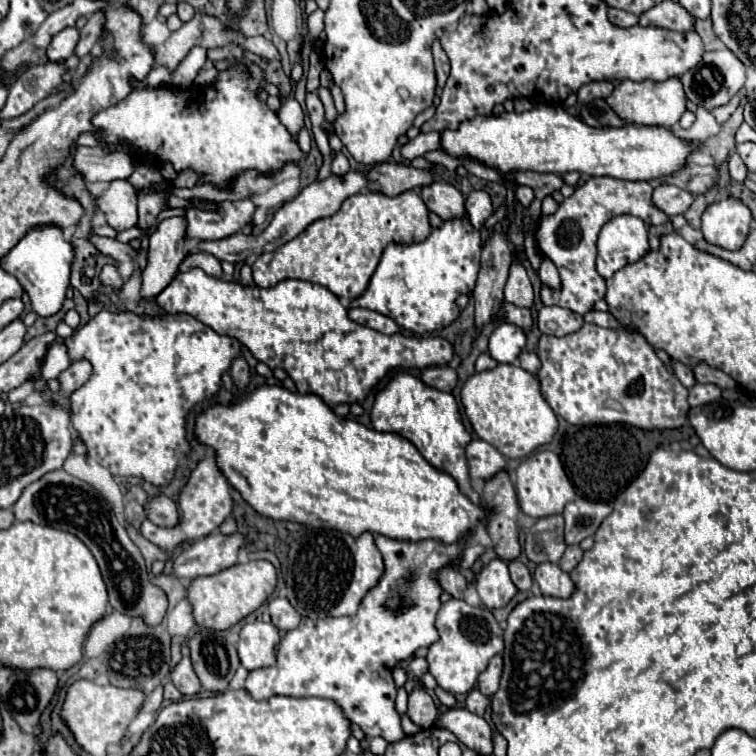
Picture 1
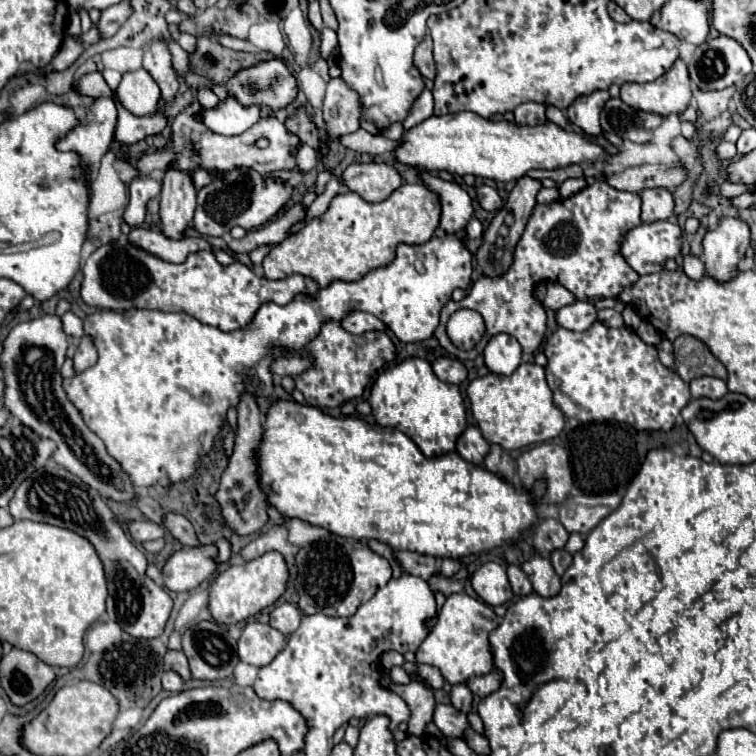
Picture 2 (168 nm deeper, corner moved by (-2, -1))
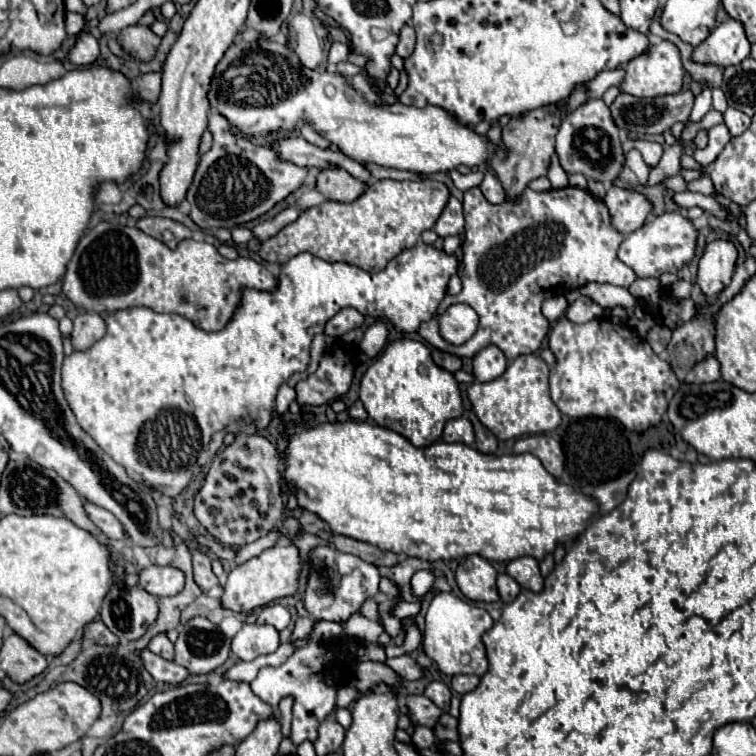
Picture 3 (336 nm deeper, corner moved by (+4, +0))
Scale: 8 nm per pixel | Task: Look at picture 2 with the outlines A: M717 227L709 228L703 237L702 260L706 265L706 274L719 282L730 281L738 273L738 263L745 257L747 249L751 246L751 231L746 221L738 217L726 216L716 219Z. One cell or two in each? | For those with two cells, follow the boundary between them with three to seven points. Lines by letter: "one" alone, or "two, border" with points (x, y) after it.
A: one

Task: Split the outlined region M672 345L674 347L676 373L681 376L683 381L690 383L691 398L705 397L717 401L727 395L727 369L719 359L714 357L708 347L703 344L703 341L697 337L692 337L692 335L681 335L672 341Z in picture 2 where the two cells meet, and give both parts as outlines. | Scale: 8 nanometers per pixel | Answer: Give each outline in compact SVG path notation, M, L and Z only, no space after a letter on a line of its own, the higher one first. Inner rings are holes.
M681 335L672 341L676 373L690 383L699 377L717 377L727 381L727 369L709 351L703 341L692 335Z
M699 377L699 379L690 381L690 394L693 399L705 397L706 399L717 401L727 395L727 392L726 381L722 381L717 377Z

